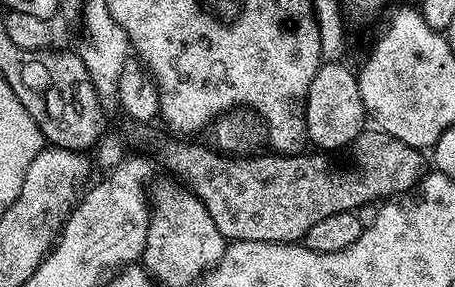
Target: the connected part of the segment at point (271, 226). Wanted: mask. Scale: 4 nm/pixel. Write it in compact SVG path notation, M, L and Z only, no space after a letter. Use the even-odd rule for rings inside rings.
M380 129L362 131L354 143L353 168L329 167L329 163L320 154L282 155L268 153L256 154L254 157L228 157L220 150L208 151L199 147L195 141L177 141L181 143L165 143L161 147L161 159L175 171L187 185L188 190L200 199L201 204L211 213L211 221L215 221L215 229L223 233L227 241L263 241L264 243L297 243L304 240L311 225L323 221L323 217L331 217L331 213L344 211L356 212L364 203L376 204L378 201L389 201L412 192L421 182L427 171L427 159L418 148L407 145Z

